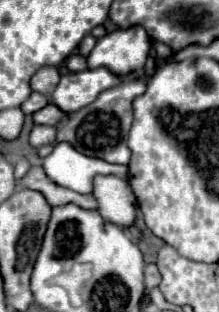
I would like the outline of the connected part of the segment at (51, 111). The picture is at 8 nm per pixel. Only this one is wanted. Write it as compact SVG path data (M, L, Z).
M48 103L44 109L36 111L34 115L34 125L56 125L58 121L62 121L66 115L52 103Z

